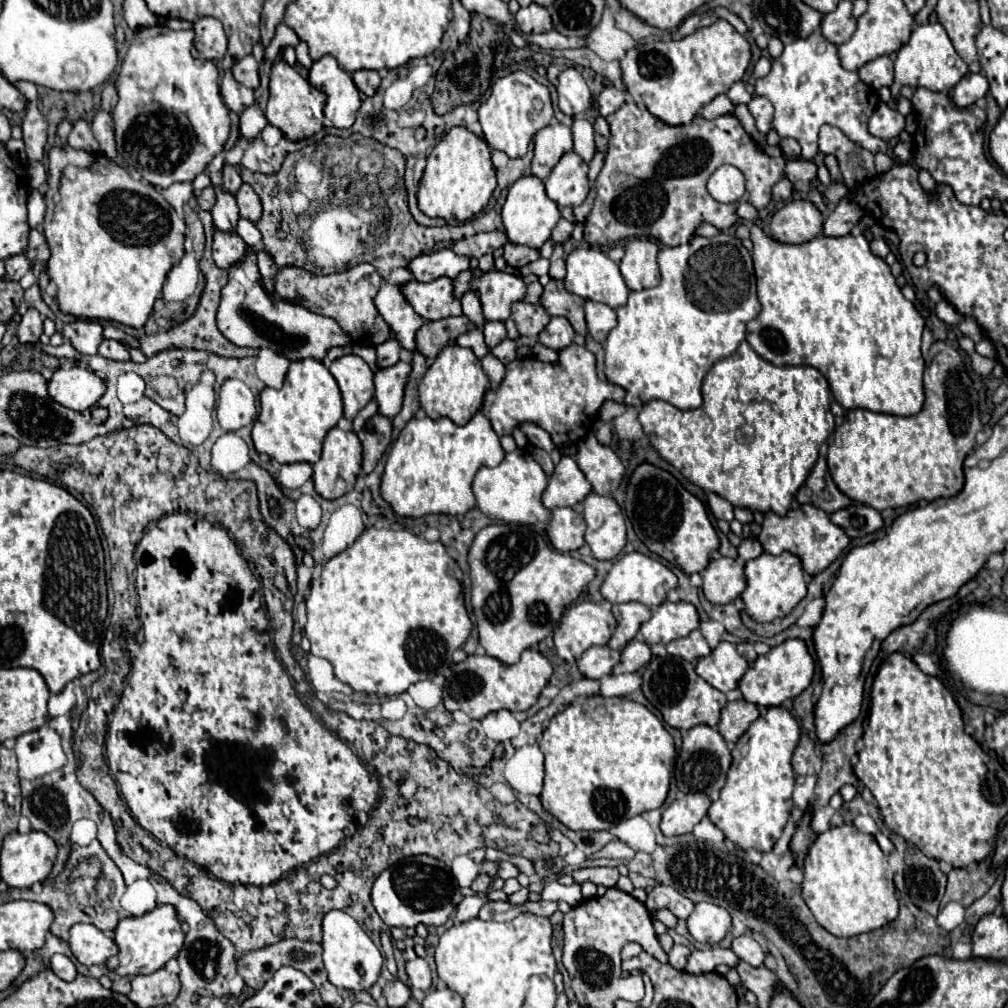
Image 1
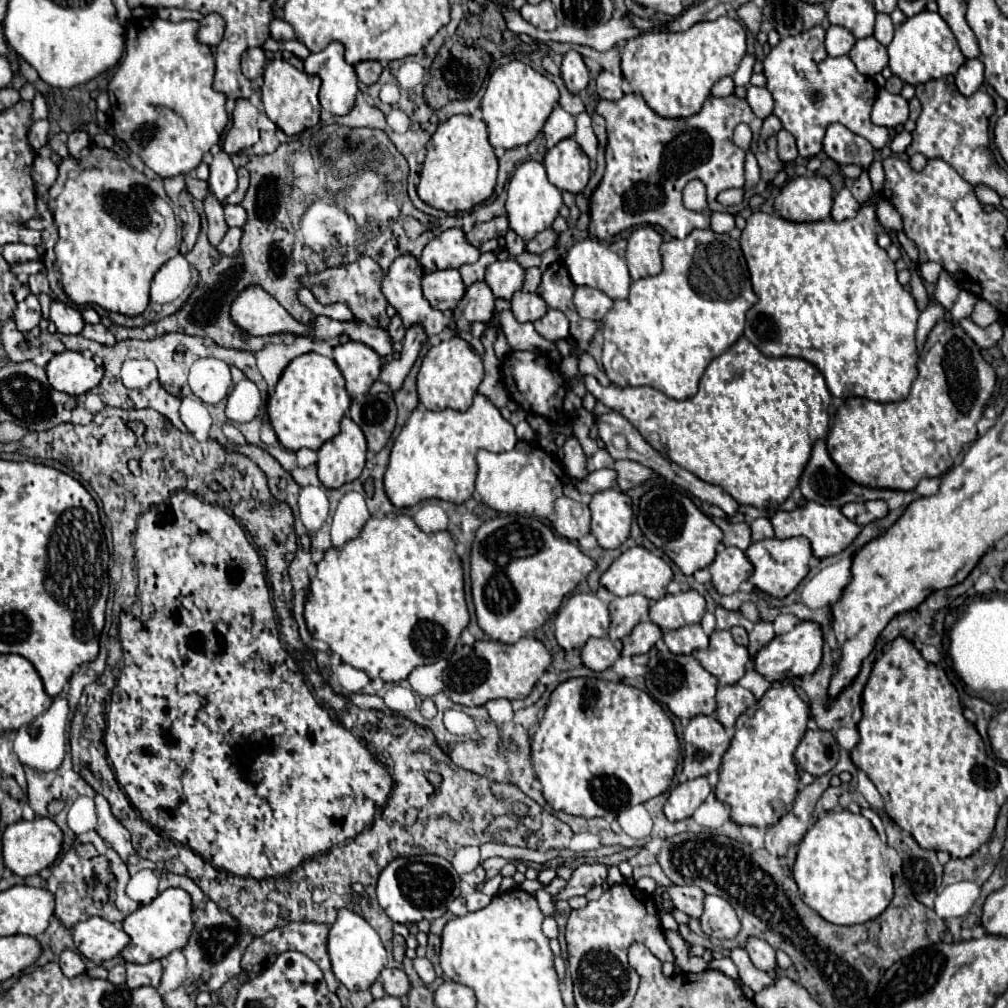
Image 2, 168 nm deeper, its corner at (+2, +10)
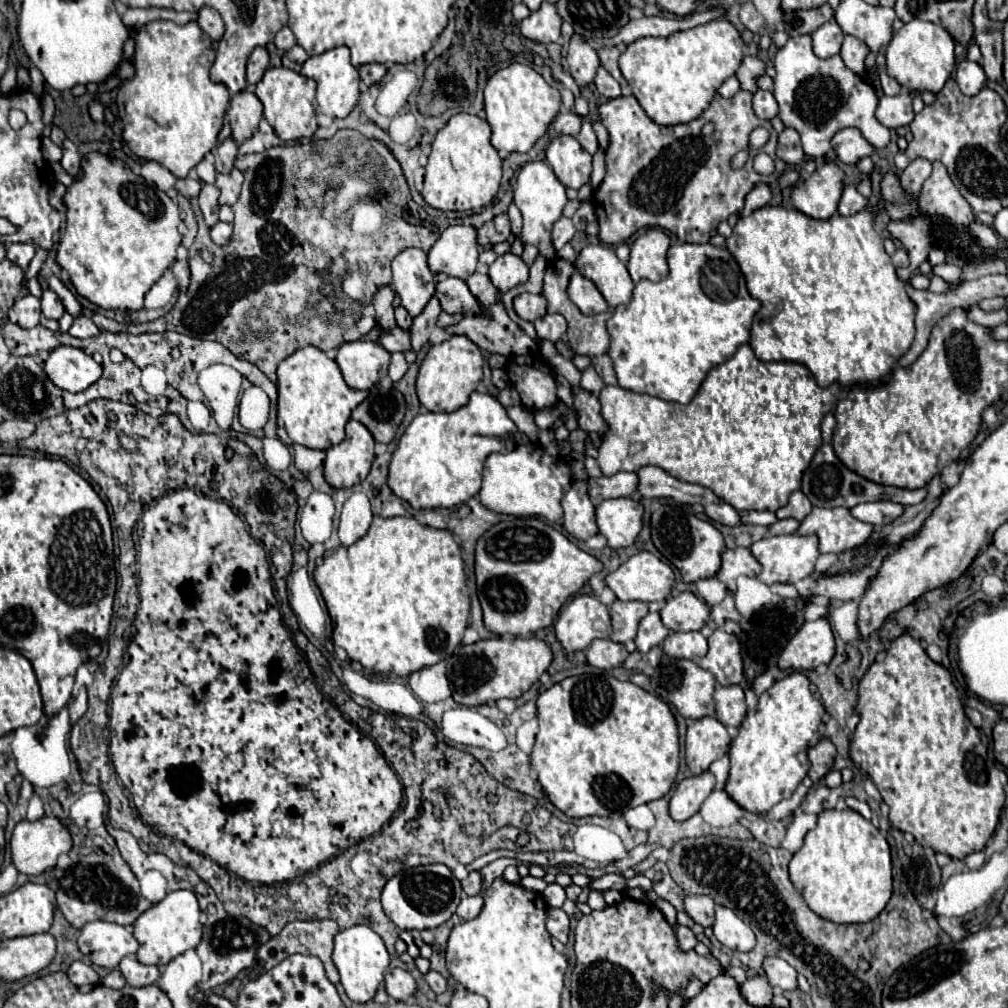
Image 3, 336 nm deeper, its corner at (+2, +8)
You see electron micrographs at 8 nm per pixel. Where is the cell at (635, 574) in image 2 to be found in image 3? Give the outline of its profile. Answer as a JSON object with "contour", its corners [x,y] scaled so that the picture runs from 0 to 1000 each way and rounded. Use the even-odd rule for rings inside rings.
{"contour":[[[634,548],[602,569],[602,581],[614,595],[656,597],[666,589],[670,569],[646,548]]]}

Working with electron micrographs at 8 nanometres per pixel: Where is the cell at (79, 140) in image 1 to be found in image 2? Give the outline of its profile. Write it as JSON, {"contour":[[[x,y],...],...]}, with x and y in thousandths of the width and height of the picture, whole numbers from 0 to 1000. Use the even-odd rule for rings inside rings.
{"contour":[[[74,129],[68,133],[68,139],[66,139],[66,147],[68,147],[68,155],[74,157],[78,161],[78,153],[80,149],[88,143],[88,135],[86,131],[80,131],[80,129]]]}

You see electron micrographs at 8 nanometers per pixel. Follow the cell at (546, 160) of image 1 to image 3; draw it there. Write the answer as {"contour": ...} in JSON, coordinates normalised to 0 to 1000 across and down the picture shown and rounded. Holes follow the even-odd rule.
{"contour":[[[555,111],[549,119],[549,129],[557,135],[557,133],[566,133],[566,135],[572,135],[574,129],[576,129],[576,117],[568,111]]]}

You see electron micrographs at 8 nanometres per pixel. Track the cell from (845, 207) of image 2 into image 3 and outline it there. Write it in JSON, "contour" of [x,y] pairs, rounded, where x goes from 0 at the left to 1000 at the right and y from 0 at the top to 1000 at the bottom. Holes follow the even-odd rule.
{"contour":[[[840,185],[834,192],[834,198],[832,198],[832,212],[834,214],[846,214],[850,210],[854,210],[856,206],[860,204],[860,196],[856,196],[848,185]]]}

